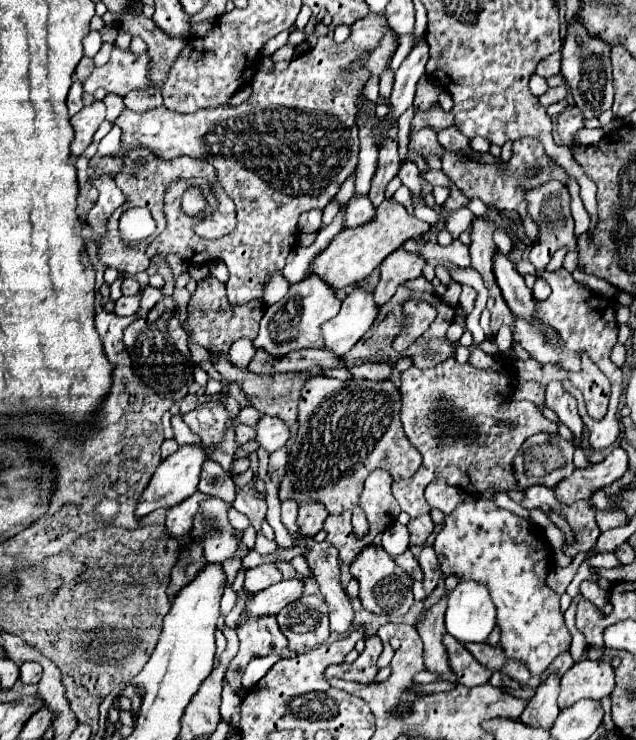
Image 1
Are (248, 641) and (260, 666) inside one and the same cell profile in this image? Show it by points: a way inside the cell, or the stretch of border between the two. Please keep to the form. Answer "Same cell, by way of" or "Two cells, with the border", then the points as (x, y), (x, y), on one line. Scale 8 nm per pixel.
Two cells, with the border (242, 688), (243, 674), (245, 673), (245, 670), (247, 669), (247, 666), (251, 663), (252, 659), (270, 656), (273, 654), (279, 654)

